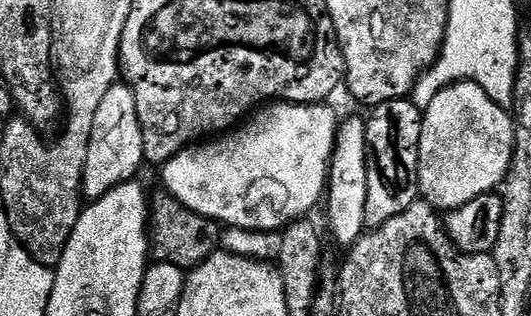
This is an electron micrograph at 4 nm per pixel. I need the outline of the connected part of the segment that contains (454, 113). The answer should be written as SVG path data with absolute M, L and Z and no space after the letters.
M455 80L444 90L441 88L435 90L433 100L422 111L423 127L421 128L421 140L419 141L419 167L417 168L417 176L419 177L419 198L428 202L430 206L434 206L440 212L455 210L461 204L467 204L469 200L475 200L477 196L489 194L498 191L503 185L503 177L507 175L509 164L513 160L513 152L515 151L515 119L510 113L507 114L490 98L488 87L479 85L478 82L470 80Z

